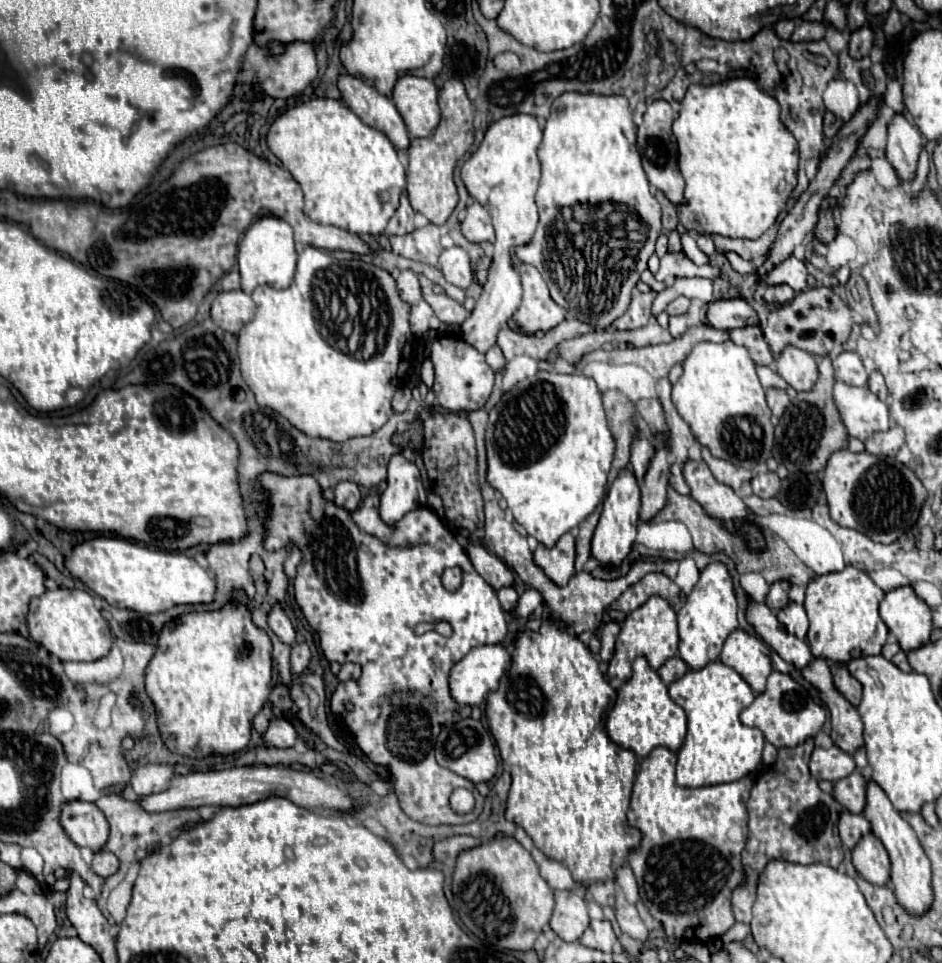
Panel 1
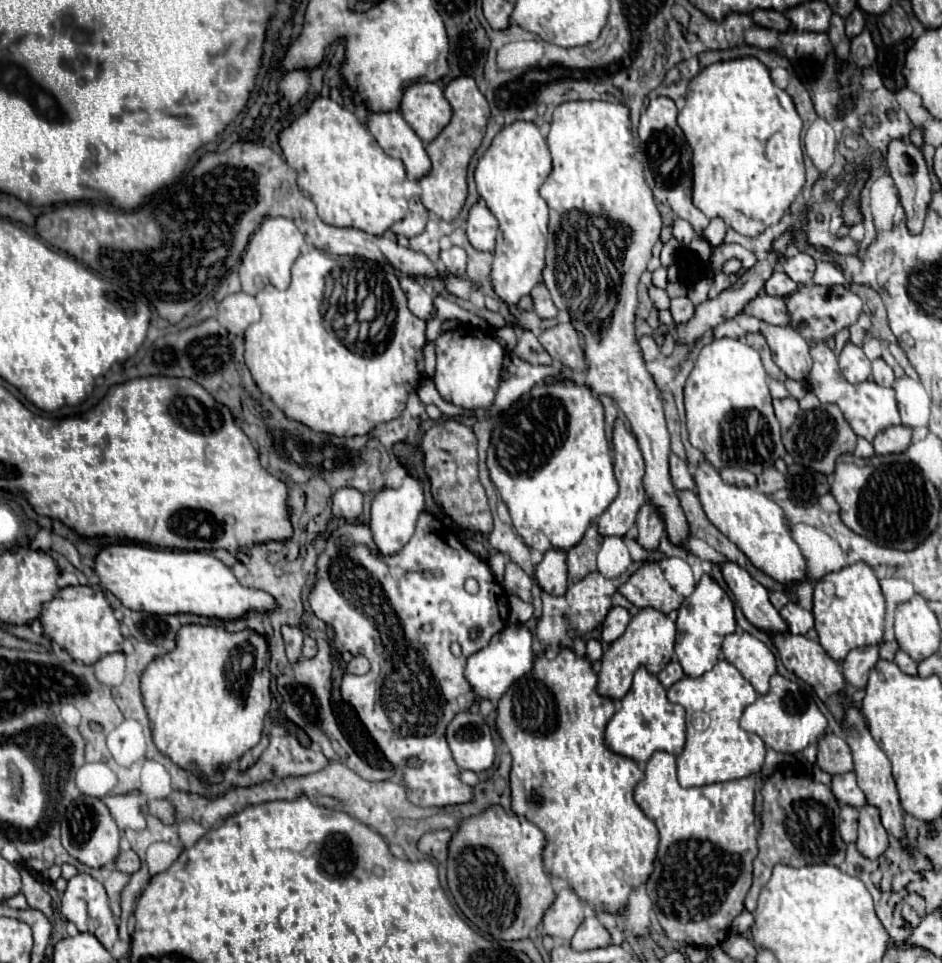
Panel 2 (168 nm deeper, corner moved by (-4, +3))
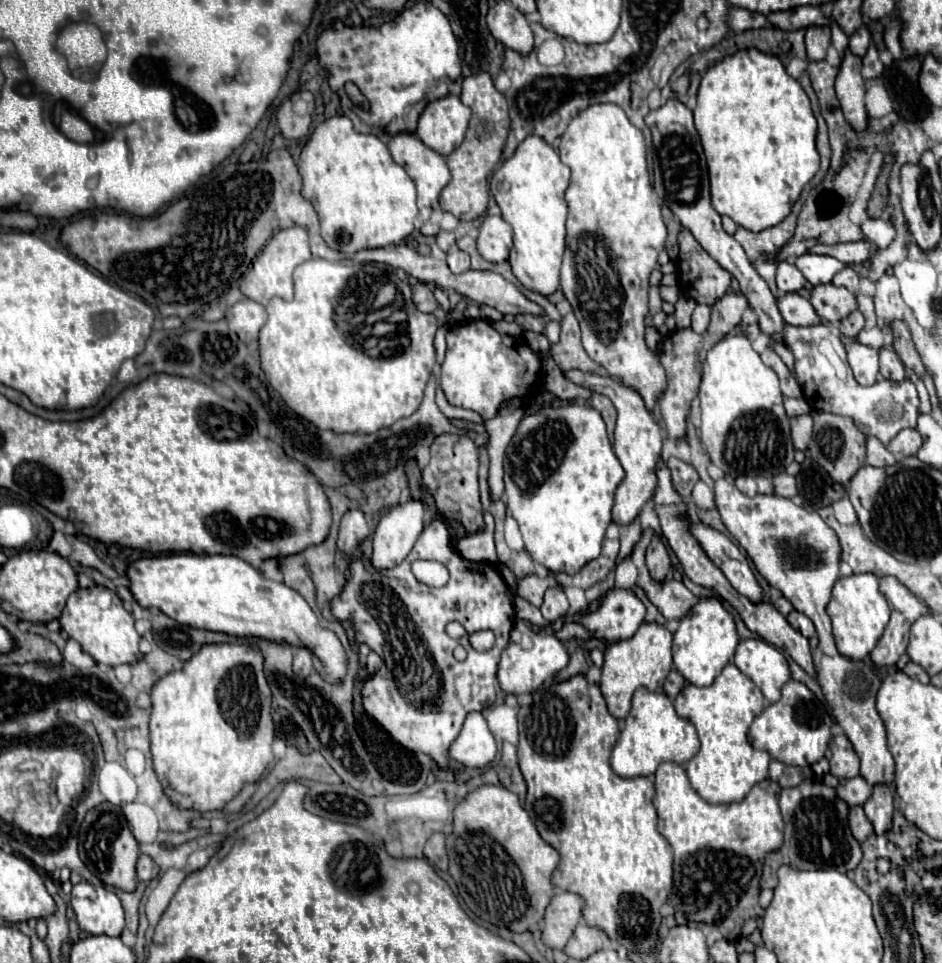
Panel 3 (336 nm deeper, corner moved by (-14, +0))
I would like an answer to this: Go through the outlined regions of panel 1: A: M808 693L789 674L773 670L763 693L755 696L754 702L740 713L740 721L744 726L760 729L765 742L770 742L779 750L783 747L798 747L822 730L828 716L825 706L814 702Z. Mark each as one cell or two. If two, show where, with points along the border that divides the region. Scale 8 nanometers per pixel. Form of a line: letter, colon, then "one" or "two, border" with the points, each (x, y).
A: one

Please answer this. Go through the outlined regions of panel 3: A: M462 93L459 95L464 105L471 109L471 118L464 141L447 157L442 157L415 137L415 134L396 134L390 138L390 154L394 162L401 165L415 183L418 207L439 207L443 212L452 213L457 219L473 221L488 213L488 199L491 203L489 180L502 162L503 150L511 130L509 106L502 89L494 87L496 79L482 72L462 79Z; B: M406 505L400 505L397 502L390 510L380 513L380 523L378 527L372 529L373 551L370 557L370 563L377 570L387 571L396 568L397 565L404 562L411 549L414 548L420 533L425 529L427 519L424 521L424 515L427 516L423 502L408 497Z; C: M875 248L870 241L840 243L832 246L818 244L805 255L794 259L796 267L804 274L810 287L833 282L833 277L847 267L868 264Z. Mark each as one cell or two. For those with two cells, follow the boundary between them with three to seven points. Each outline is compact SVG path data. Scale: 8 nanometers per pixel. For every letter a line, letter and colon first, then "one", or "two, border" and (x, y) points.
A: two, border (445, 158), (450, 179), (439, 194), (438, 206)
B: one
C: two, border (809, 252), (830, 254), (849, 265)

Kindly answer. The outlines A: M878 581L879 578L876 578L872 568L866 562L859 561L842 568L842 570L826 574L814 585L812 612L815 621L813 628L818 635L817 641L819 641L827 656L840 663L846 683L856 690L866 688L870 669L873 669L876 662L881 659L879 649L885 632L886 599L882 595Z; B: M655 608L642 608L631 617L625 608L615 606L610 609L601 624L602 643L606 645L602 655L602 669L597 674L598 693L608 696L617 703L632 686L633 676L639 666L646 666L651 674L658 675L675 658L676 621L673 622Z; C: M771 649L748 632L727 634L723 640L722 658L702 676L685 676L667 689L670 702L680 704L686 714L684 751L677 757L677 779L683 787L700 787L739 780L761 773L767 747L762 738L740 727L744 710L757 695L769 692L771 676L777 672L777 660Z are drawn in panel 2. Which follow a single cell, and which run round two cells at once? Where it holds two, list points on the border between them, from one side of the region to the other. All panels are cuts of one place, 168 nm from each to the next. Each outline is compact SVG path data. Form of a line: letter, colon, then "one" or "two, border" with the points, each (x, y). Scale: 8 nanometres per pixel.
A: two, border (879, 645), (873, 644), (856, 647), (843, 658), (841, 663)
B: two, border (631, 617), (623, 632), (606, 646)
C: two, border (722, 658), (729, 661), (737, 669), (757, 694)

